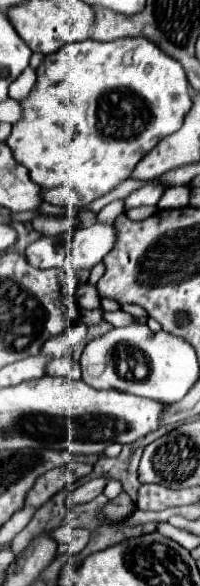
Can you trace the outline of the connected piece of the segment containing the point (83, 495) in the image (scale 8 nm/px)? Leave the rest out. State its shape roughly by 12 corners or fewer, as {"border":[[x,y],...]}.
{"border":[[91,479],[69,495],[69,507],[101,495],[107,479]]}

